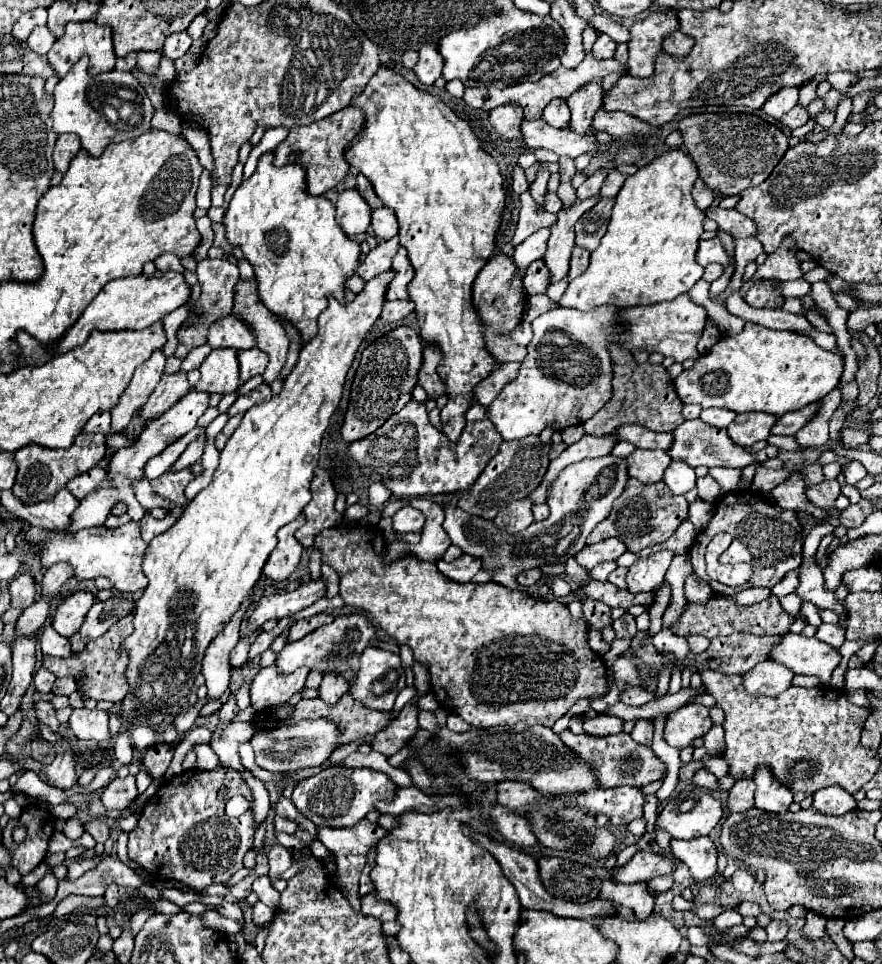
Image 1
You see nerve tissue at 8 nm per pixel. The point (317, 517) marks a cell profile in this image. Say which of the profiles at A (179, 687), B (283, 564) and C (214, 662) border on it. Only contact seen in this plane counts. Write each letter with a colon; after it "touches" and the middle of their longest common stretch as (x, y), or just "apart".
A: touches (310, 493)
B: touches (297, 530)
C: apart

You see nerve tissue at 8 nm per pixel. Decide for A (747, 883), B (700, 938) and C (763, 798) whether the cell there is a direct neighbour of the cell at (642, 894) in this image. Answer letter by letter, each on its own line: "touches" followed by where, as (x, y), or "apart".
A: apart
B: apart
C: apart

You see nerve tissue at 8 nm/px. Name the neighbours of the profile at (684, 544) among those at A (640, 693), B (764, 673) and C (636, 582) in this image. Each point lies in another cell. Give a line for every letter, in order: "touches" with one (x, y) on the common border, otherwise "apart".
A: apart
B: apart
C: touches (657, 552)

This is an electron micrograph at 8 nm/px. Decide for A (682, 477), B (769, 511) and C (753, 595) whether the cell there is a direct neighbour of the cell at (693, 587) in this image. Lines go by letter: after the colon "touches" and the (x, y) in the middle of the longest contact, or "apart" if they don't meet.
A: apart
B: touches (704, 581)
C: apart

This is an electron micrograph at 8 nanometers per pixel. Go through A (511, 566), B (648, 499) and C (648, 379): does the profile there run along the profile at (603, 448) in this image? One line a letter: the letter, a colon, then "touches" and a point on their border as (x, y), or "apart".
A: touches (568, 466)
B: apart
C: touches (598, 435)

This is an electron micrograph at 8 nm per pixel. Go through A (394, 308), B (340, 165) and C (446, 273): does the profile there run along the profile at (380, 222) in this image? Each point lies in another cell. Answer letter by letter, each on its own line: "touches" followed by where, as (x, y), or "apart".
A: apart
B: apart
C: touches (395, 217)

